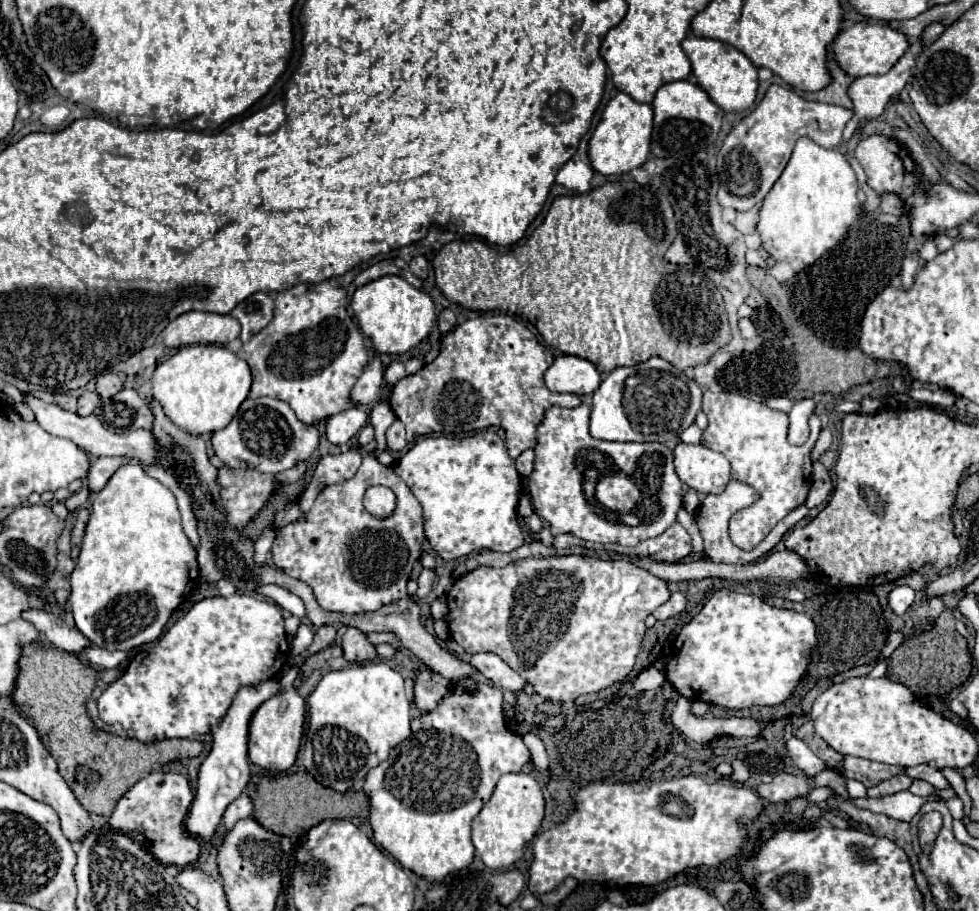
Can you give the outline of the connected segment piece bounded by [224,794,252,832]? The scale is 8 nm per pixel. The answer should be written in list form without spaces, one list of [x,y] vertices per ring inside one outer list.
[[[240,796],[236,798],[236,802],[232,802],[232,806],[228,806],[226,814],[224,814],[224,830],[230,832],[230,828],[242,820],[242,818],[248,818],[252,814],[252,802],[248,796]]]

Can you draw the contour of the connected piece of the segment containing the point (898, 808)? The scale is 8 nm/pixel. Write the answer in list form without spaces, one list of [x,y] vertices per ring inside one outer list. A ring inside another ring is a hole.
[[[900,792],[892,796],[882,796],[882,798],[864,798],[864,800],[854,800],[856,806],[876,810],[880,814],[888,814],[890,818],[910,822],[926,802],[920,796],[914,796],[912,792]]]

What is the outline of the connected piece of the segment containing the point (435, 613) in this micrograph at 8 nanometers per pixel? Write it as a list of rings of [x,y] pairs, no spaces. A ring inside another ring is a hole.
[[[436,598],[432,604],[430,604],[430,616],[434,620],[444,620],[448,616],[448,606],[446,606],[446,600],[442,598]]]

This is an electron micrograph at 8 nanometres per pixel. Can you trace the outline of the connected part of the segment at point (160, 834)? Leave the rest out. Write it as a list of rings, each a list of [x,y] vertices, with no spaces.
[[[153,771],[146,778],[138,780],[116,804],[112,816],[108,818],[108,826],[114,832],[130,836],[134,842],[144,846],[152,856],[164,866],[190,866],[198,860],[200,842],[186,834],[182,822],[190,810],[194,800],[192,788],[182,774]]]

